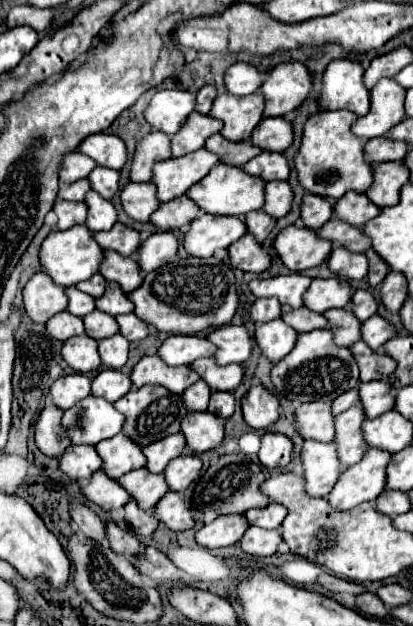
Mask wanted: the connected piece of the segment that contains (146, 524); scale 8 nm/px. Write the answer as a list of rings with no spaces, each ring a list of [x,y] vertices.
[[[129,500],[125,504],[125,520],[133,528],[133,532],[141,534],[141,536],[153,534],[157,524],[159,524],[159,520],[157,520],[153,510],[141,510],[137,506],[137,502],[133,502],[133,500]]]

